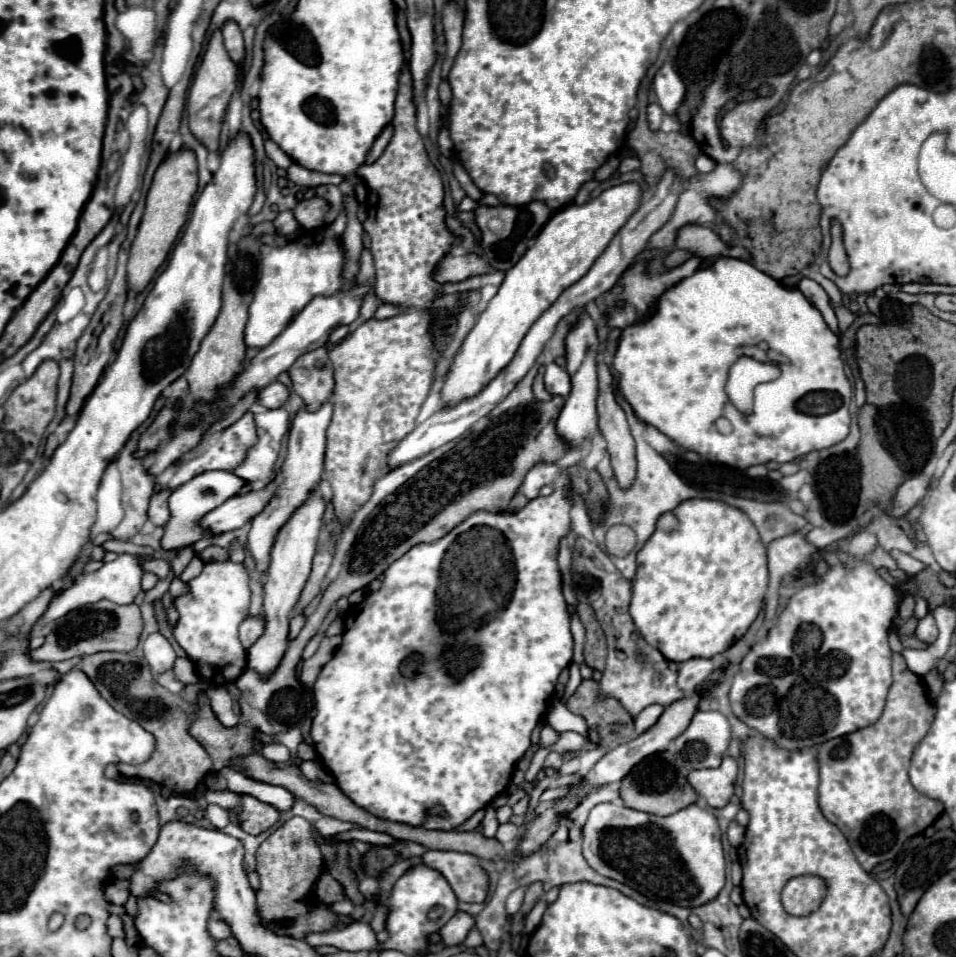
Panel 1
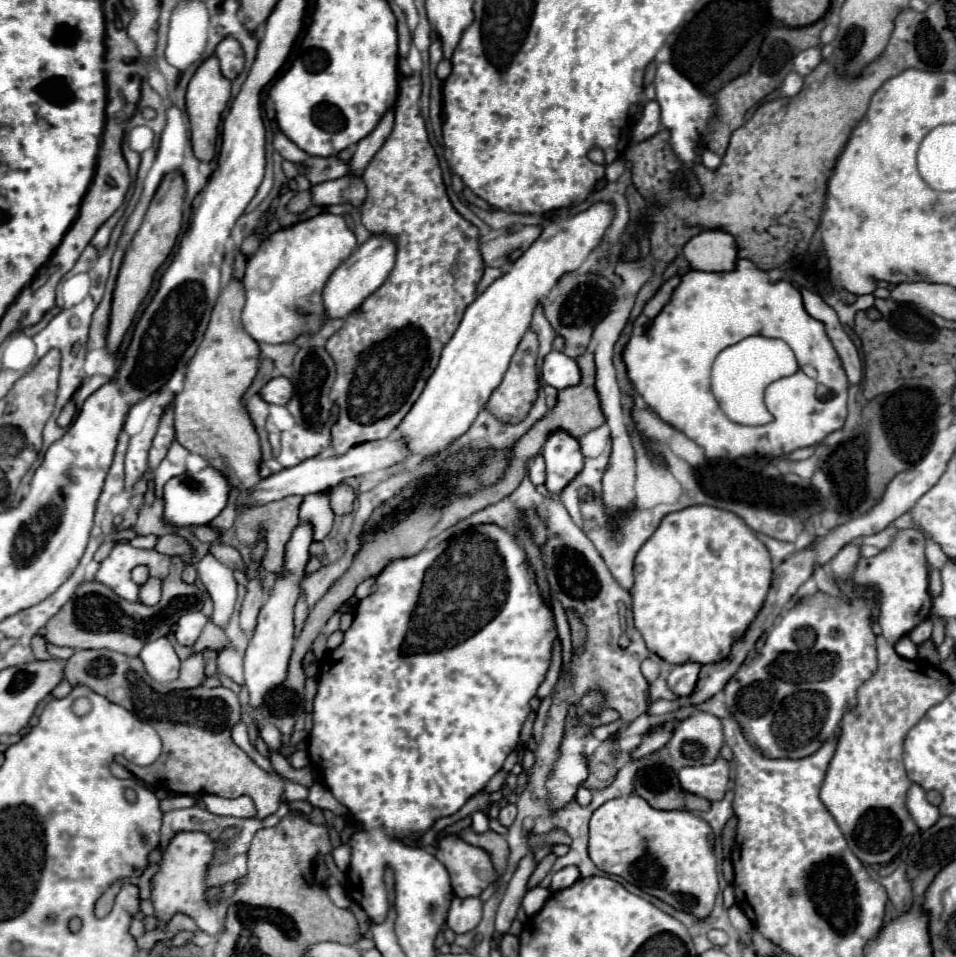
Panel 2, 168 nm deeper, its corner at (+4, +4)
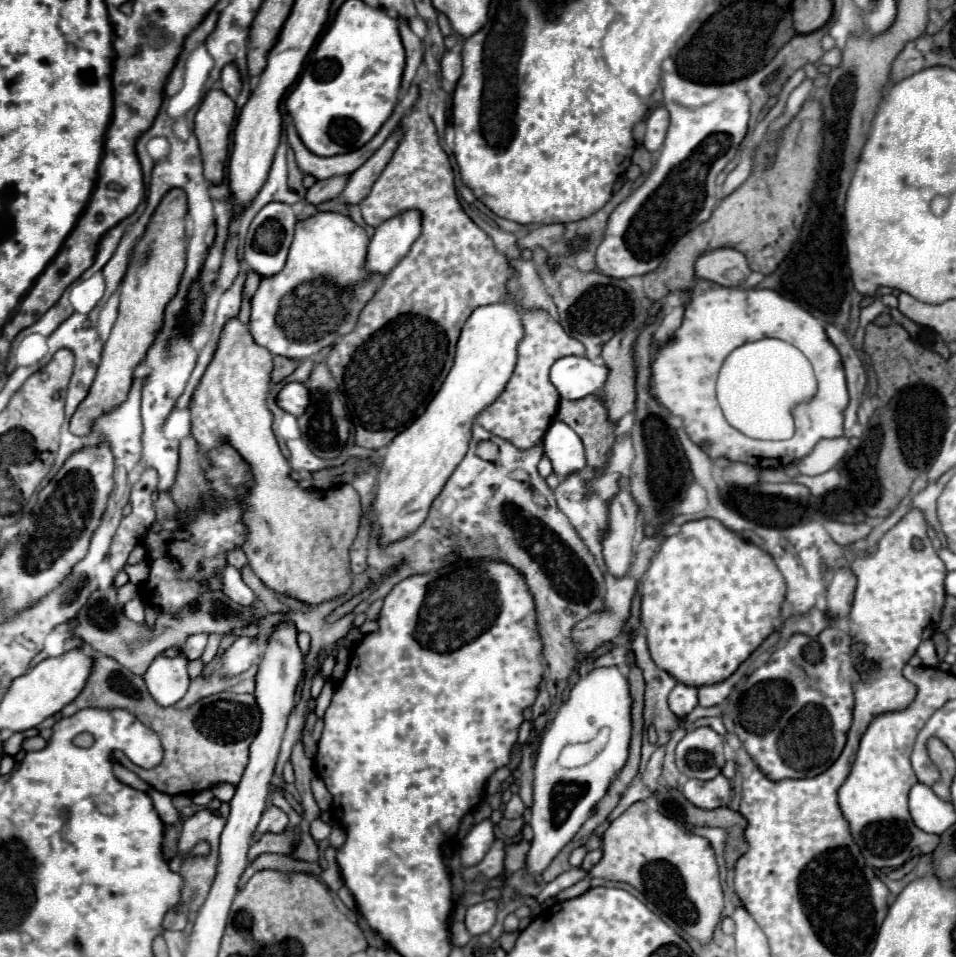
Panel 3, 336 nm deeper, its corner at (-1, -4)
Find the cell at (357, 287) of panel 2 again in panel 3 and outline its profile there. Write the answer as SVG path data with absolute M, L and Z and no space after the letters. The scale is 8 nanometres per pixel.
M406 210L382 222L370 240L366 268L376 274L388 274L408 254L412 242L420 236L420 230L420 210Z

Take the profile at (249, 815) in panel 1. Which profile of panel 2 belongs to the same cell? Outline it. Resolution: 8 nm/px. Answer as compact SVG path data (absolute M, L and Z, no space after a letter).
M77 650L65 662L65 678L71 686L85 684L93 692L109 698L109 702L123 706L139 720L153 726L161 740L163 752L157 762L137 766L117 756L115 762L125 766L131 774L153 788L165 788L175 794L217 794L221 798L249 796L257 808L257 820L277 812L285 780L275 772L261 770L237 744L231 740L231 728L241 720L241 704L237 694L229 688L189 688L169 690L153 682L139 658L129 658L113 650Z

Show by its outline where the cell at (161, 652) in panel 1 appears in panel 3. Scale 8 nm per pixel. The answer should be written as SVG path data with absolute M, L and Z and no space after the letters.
M180 652L176 658L154 658L148 672L144 674L148 692L154 702L158 702L160 706L174 706L178 700L184 698L190 684L186 664L188 658L184 652Z

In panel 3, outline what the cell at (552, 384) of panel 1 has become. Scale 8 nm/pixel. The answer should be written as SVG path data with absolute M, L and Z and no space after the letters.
M584 356L560 358L550 370L550 380L564 400L580 400L598 392L606 384L606 378L608 368Z

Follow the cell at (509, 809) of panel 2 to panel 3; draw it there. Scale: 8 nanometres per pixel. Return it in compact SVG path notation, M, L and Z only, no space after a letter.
M512 794L512 798L508 800L508 804L506 804L506 808L504 808L504 816L506 818L518 818L518 816L522 816L524 814L524 802L520 800L520 796L518 794Z

